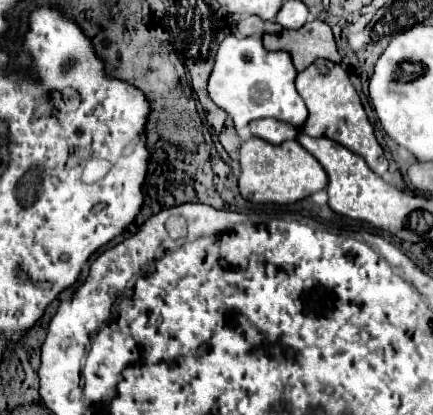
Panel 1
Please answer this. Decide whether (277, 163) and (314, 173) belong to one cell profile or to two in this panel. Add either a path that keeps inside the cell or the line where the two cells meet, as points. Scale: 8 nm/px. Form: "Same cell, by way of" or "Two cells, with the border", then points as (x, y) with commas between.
Same cell, by way of (304, 170)

